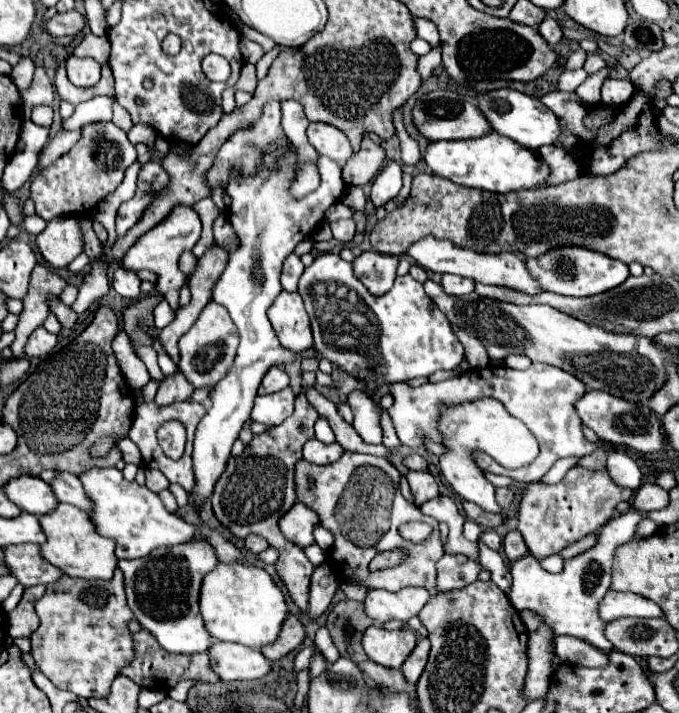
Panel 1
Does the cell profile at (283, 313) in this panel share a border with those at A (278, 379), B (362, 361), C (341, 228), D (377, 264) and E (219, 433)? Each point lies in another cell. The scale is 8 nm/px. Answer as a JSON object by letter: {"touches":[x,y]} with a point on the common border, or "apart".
{"A":"apart","B":{"touches":[308,316]},"C":"apart","D":"apart","E":{"touches":[275,331]}}

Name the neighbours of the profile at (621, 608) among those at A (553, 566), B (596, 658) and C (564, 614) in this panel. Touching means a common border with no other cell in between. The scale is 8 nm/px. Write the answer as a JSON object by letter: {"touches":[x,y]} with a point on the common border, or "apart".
{"A":"apart","B":"apart","C":{"touches":[600,605]}}

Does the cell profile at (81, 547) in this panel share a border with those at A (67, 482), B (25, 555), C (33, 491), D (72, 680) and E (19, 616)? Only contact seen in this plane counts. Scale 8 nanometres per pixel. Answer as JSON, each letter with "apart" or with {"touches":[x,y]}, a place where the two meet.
{"A":{"touches":[73,506]},"B":{"touches":[49,562]},"C":{"touches":[49,512]},"D":{"touches":[91,578]},"E":"apart"}

